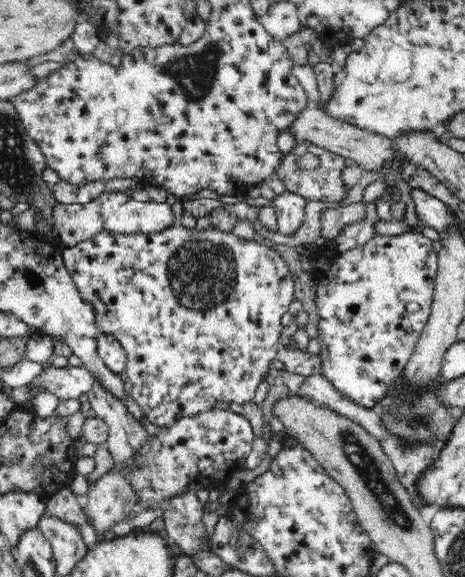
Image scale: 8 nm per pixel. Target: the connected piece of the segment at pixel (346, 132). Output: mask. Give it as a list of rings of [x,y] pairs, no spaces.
[[[310,103],[299,111],[295,120],[287,126],[287,130],[284,131],[281,139],[285,145],[311,143],[311,145],[327,152],[335,153],[345,159],[354,160],[357,165],[366,171],[377,172],[387,160],[393,161],[393,152],[395,152],[392,139],[335,118],[327,114],[321,107]]]

